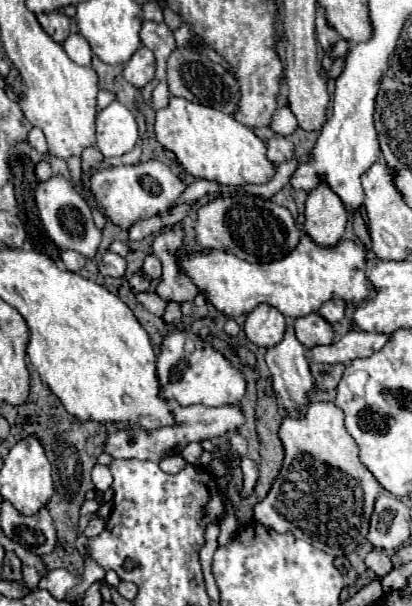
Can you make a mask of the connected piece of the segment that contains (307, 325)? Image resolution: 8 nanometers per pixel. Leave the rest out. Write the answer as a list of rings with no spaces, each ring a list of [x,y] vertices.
[[[310,313],[310,315],[304,315],[304,317],[296,317],[292,321],[292,327],[296,331],[298,341],[306,349],[314,347],[316,343],[328,345],[332,341],[332,325],[324,317],[320,317],[318,313]]]

